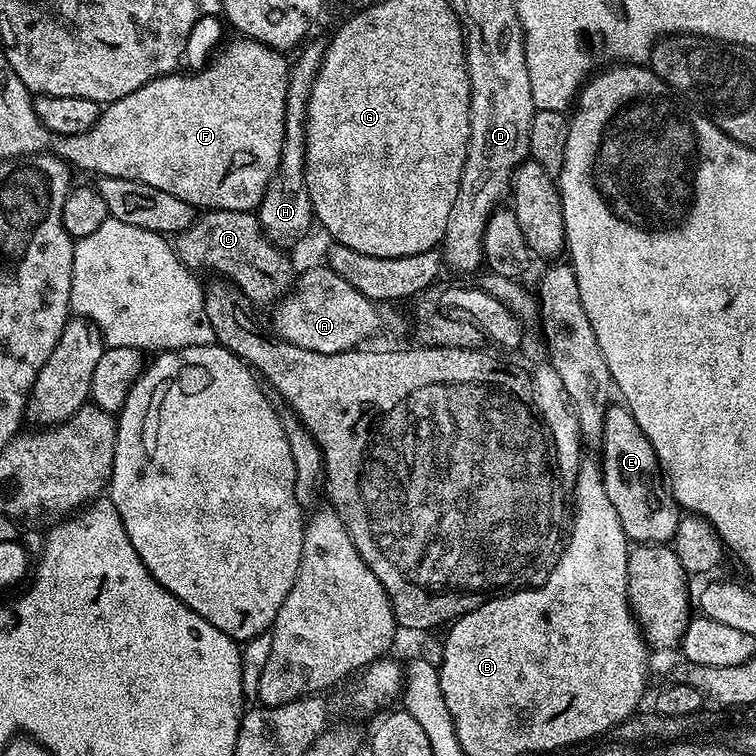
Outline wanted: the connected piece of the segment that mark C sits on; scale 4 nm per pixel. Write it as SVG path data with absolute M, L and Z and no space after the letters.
M204 210L199 213L193 219L192 224L186 231L179 233L175 237L174 247L176 249L176 256L180 259L184 265L192 269L193 272L197 274L205 274L204 272L216 272L212 274L219 274L223 279L227 280L229 284L235 284L239 288L240 293L246 297L249 302L253 305L256 304L268 304L267 306L275 305L277 302L284 299L288 295L293 283L294 283L294 271L292 272L292 264L288 261L289 253L285 249L276 247L271 240L268 239L268 236L262 230L260 221L257 220L257 213L255 211L250 212L239 212L238 210Z

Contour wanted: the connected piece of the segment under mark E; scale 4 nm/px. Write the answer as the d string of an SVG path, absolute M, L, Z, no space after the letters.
M609 403L604 415L602 438L598 451L604 455L602 471L606 498L618 510L622 530L636 544L668 544L678 530L682 509L672 498L656 460L650 438L642 434L642 426L634 422L634 414L623 403Z

